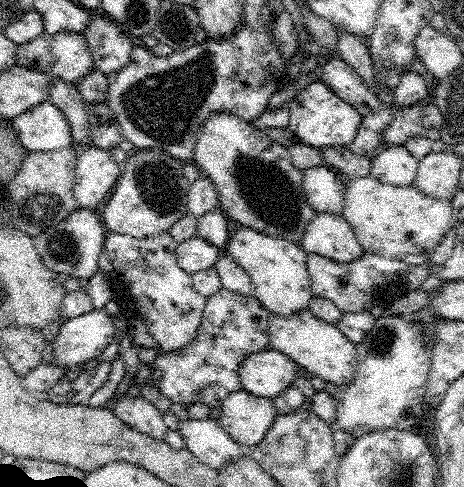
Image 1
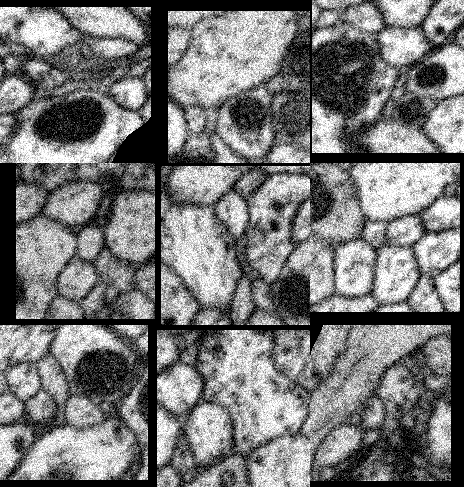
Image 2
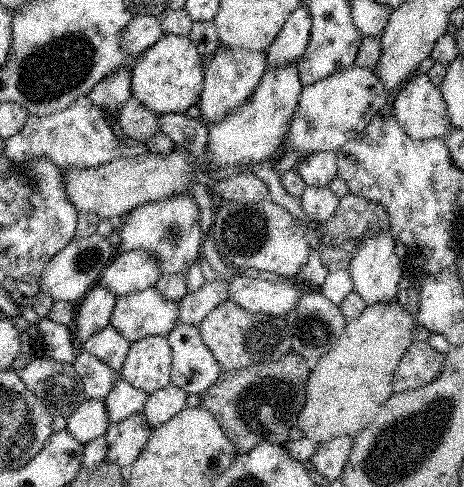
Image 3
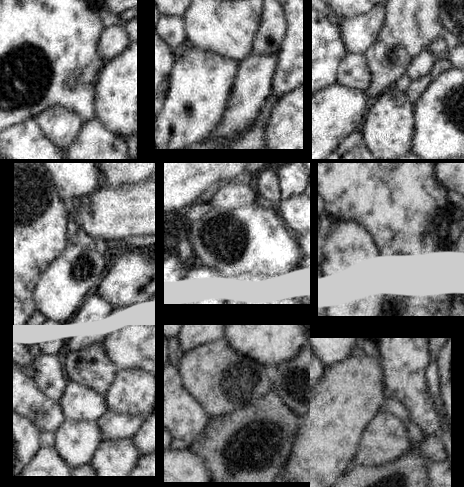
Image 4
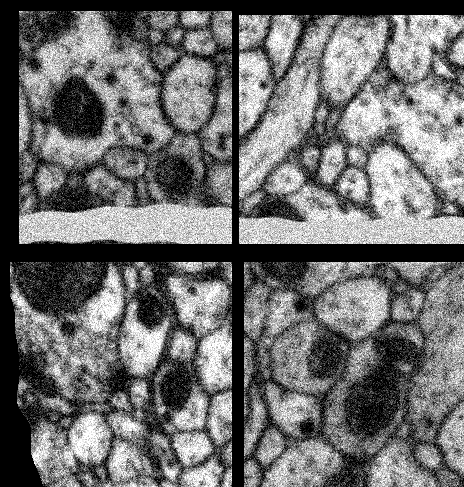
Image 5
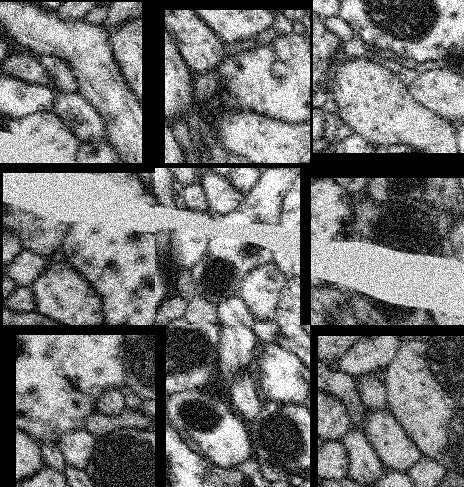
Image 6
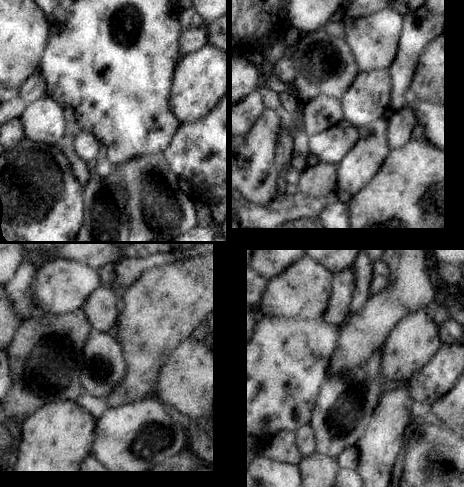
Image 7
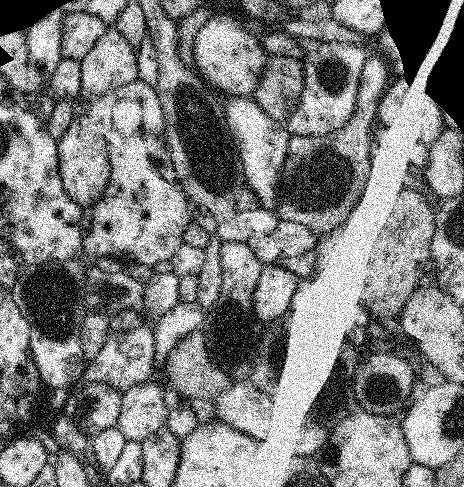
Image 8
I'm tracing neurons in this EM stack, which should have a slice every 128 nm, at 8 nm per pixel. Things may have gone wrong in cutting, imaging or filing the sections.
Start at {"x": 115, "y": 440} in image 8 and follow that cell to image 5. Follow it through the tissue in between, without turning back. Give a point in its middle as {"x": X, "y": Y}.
{"x": 191, "y": 449}

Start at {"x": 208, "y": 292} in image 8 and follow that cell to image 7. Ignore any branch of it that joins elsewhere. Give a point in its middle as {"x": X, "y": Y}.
{"x": 1, "y": 260}

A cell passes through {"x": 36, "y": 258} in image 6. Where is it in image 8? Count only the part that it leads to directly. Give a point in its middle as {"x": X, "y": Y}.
{"x": 67, "y": 82}

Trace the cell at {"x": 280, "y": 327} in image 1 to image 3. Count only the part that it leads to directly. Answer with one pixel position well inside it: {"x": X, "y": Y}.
{"x": 413, "y": 29}

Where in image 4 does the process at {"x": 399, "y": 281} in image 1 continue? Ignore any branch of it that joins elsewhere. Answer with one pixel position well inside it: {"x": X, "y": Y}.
{"x": 319, "y": 51}

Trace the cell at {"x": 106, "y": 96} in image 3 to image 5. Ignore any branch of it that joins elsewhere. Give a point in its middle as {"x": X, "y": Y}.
{"x": 129, "y": 163}

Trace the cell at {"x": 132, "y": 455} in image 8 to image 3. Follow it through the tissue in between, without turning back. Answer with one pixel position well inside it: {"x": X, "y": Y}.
{"x": 90, "y": 423}

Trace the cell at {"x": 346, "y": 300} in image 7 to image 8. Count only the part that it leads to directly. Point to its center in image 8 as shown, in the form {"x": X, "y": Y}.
{"x": 131, "y": 21}

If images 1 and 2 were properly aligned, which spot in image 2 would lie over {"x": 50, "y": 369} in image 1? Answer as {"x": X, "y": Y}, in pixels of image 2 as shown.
{"x": 427, "y": 371}

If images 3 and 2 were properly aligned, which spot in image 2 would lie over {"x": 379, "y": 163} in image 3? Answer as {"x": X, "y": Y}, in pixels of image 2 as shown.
{"x": 264, "y": 406}

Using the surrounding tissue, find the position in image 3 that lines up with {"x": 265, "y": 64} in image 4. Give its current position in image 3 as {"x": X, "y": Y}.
{"x": 299, "y": 49}

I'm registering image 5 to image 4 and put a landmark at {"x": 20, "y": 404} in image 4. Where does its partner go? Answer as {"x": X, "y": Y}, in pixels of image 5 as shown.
{"x": 129, "y": 476}

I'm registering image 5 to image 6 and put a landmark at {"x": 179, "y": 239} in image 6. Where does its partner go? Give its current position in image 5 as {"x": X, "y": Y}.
{"x": 283, "y": 159}

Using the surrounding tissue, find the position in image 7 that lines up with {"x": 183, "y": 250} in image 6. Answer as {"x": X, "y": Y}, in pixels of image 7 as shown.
{"x": 269, "y": 450}

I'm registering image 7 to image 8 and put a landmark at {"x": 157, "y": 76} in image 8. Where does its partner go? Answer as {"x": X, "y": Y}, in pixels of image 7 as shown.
{"x": 352, "y": 329}

